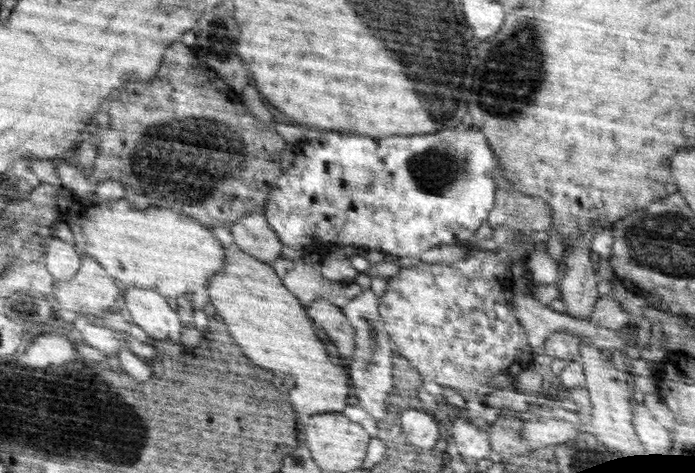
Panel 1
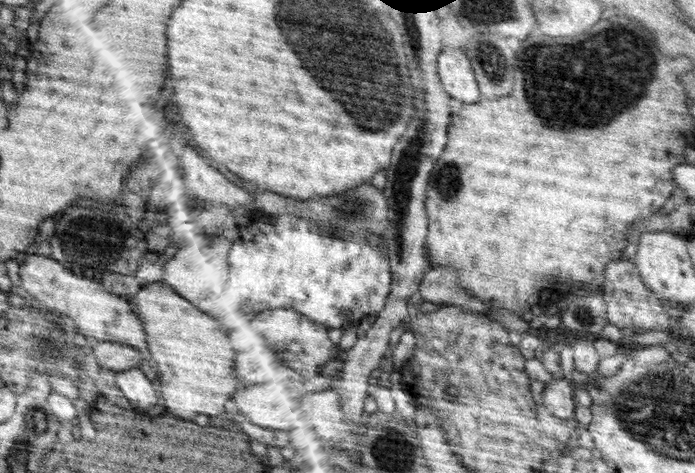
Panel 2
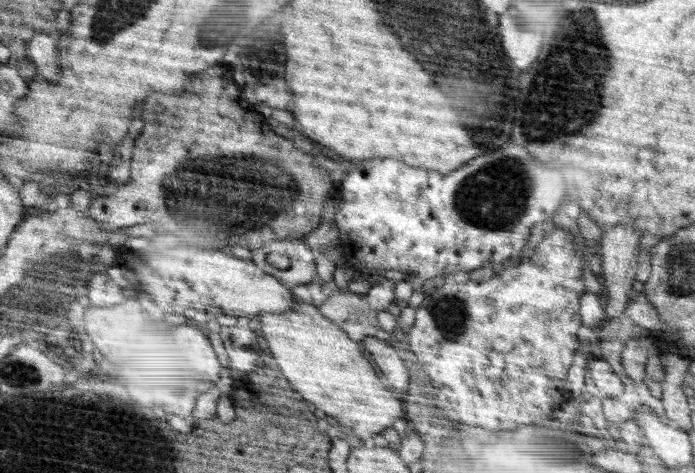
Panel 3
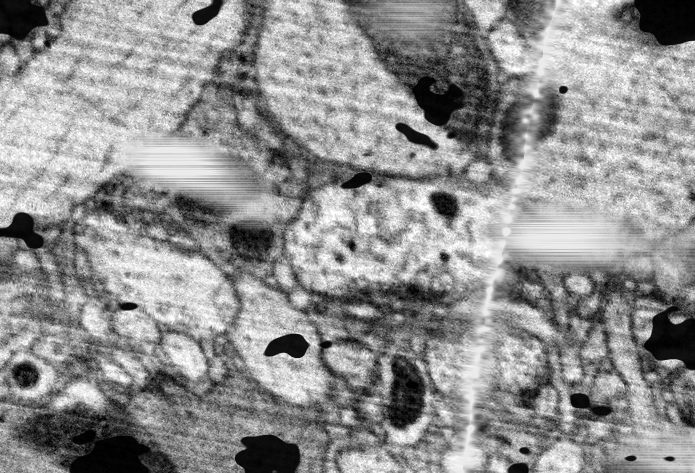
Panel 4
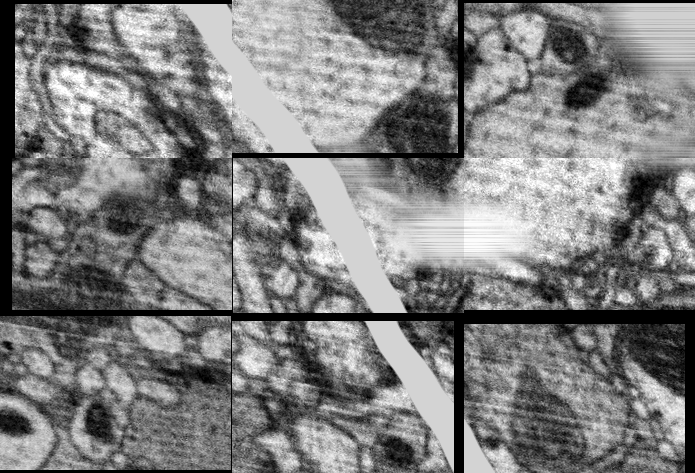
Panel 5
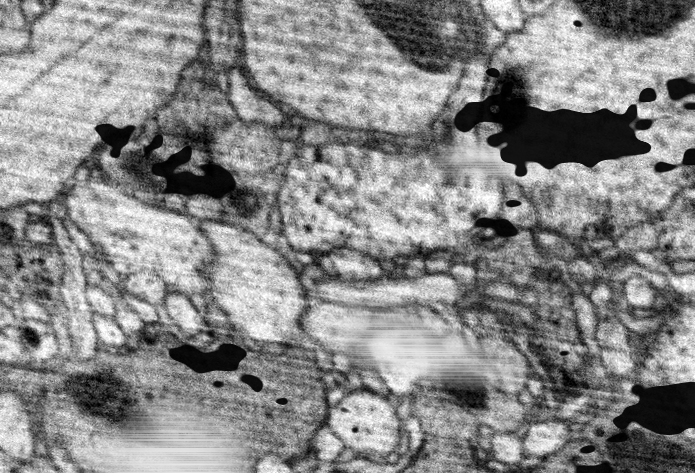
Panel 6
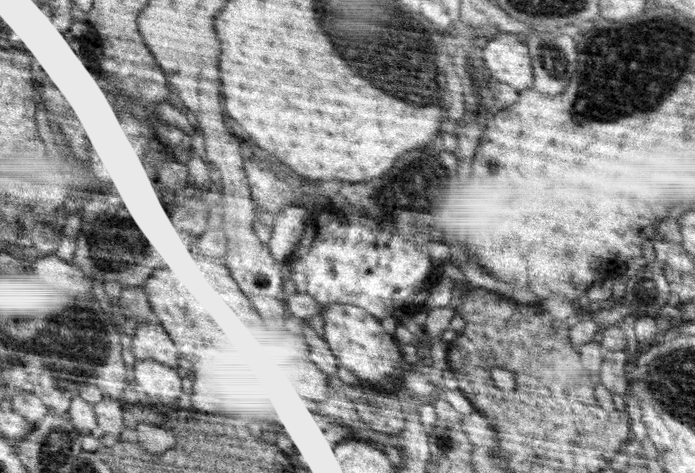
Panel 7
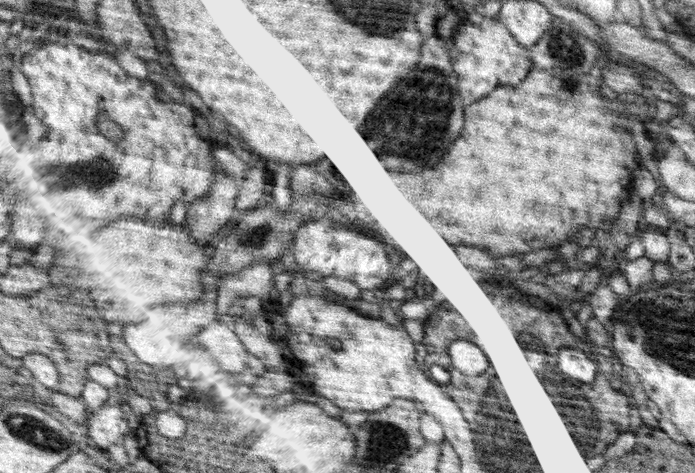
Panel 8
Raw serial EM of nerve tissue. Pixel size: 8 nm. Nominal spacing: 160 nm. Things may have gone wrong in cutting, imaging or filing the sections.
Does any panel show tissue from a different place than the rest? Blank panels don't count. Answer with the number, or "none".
none

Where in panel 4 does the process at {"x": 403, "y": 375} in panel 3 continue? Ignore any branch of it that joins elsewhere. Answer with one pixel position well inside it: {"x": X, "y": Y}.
{"x": 354, "y": 361}

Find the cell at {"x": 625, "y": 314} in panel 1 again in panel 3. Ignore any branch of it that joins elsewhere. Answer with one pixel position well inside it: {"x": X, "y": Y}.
{"x": 636, "y": 351}

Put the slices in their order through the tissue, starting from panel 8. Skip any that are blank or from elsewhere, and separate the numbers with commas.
8, 5, 7, 2, 6, 4, 1, 3

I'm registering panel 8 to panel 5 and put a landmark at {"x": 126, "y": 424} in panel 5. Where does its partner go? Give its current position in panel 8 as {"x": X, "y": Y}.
{"x": 132, "y": 435}

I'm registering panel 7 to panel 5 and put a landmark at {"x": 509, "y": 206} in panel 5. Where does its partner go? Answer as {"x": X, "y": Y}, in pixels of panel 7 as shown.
{"x": 503, "y": 239}

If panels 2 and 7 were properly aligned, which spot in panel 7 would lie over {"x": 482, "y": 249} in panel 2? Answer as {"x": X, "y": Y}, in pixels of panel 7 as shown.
{"x": 540, "y": 235}

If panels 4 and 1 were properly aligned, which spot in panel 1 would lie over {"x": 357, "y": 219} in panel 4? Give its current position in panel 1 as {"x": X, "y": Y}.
{"x": 324, "y": 181}

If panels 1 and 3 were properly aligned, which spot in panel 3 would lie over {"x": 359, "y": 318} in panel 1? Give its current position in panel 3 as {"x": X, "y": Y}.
{"x": 395, "y": 348}

